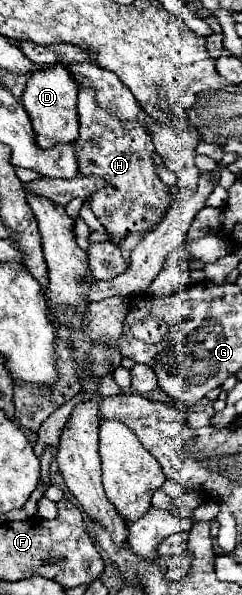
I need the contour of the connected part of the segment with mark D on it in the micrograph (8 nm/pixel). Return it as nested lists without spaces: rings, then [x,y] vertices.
[[[52,64],[48,68],[36,70],[30,76],[26,90],[22,94],[22,104],[28,116],[32,118],[32,130],[36,136],[36,144],[40,148],[54,148],[58,144],[72,144],[78,140],[78,118],[76,118],[76,96],[78,86],[68,70],[62,64]]]

